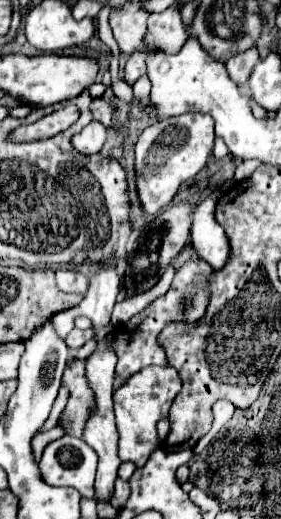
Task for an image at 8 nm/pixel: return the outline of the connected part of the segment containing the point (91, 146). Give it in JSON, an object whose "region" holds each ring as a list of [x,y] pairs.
{"region":[[[92,121],[78,135],[72,137],[72,145],[84,155],[100,153],[102,145],[106,143],[106,135],[108,135],[108,127],[102,125],[100,121]]]}

